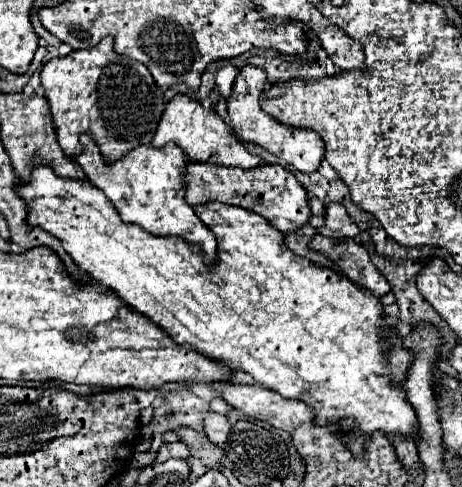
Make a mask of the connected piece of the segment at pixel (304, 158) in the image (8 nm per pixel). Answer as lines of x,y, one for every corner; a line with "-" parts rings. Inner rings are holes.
245,66
239,76
235,78
233,84
233,92
227,100
227,112
231,118
231,126
233,126
233,134
243,140
243,142
251,142
257,144
261,148
265,148
267,152
271,152
273,156
283,158
287,164
291,164
295,170
311,174
319,168
321,160
325,158
325,144
321,140
321,136
313,130
301,130
301,128
289,128
279,124
277,120
273,120
269,114
265,114
259,106
259,96
263,92
263,86
267,82
267,76
261,68
257,66

